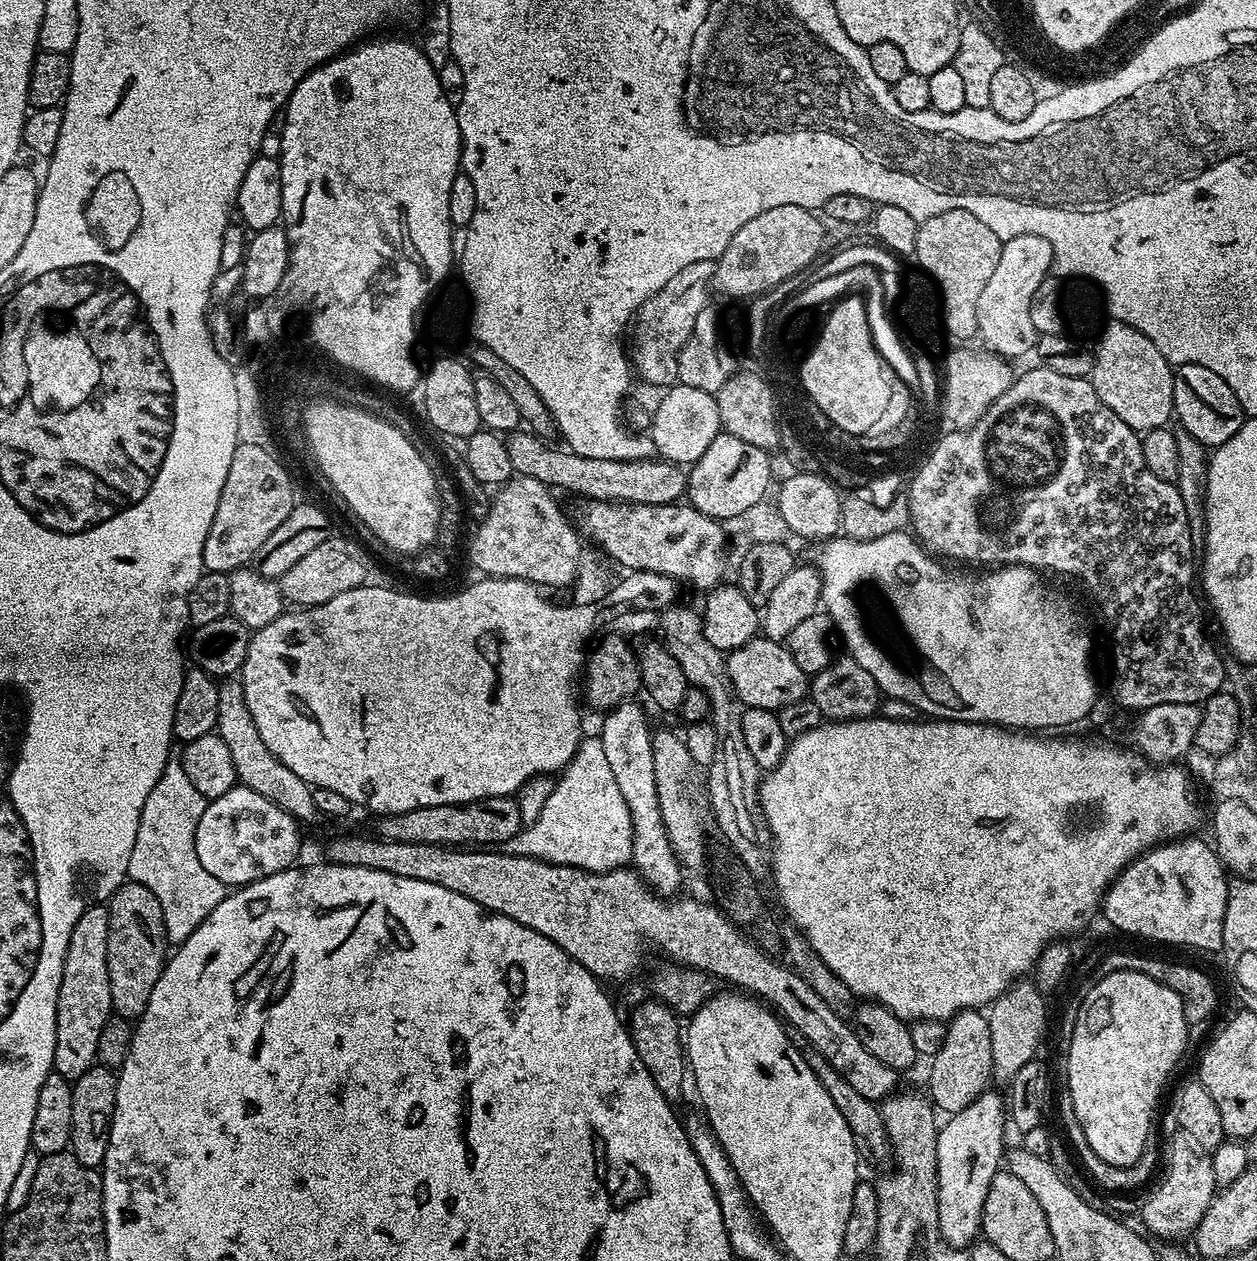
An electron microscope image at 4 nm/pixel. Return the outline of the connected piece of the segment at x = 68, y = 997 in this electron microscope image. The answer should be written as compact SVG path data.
M91 904L74 922L64 959L62 982L56 1007L56 1049L52 1067L58 1075L75 1082L96 1063L98 1034L113 1015L108 973L108 910L104 904Z

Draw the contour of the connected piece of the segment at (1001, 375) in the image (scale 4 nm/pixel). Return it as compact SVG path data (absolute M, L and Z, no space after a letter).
M956 346L948 353L946 370L942 373L942 409L951 427L956 430L971 428L986 414L986 410L1012 384L1014 371L1007 359L991 350L975 352L972 346Z

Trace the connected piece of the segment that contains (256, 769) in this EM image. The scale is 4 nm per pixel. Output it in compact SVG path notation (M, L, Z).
M239 675L225 676L218 682L218 686L218 722L214 730L229 747L237 781L243 787L255 790L282 806L298 822L305 825L321 823L322 817L314 803L312 786L299 778L294 770L279 762L262 741L249 707L246 706L244 681Z

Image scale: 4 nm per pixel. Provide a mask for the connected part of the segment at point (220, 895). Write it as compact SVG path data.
M169 759L167 766L163 768L162 777L146 798L139 819L137 837L134 840L133 853L130 854L127 877L133 883L146 886L158 898L159 906L162 907L163 928L166 930L169 943L174 946L185 941L228 893L227 887L219 882L214 874L209 873L198 859L196 834L207 801L208 799L200 794L188 779L179 759Z

